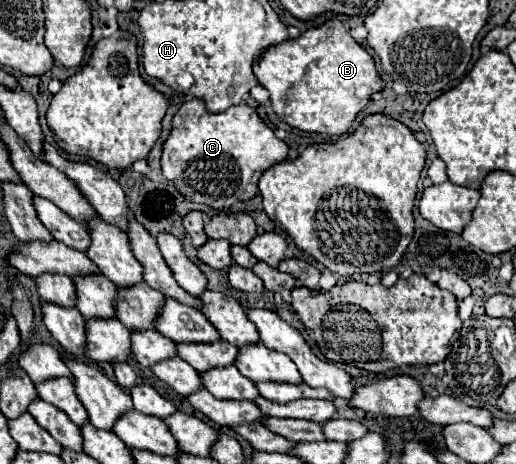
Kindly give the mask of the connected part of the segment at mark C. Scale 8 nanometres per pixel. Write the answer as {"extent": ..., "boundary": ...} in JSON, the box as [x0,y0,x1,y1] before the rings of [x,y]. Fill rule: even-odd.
{"extent":[162,98,288,210],"boundary":[[[192,98],[180,106],[180,110],[172,118],[172,130],[166,142],[162,144],[162,174],[166,180],[176,184],[176,190],[192,200],[206,206],[212,206],[216,210],[230,208],[234,202],[246,202],[254,198],[258,190],[258,178],[262,172],[288,158],[288,146],[282,142],[272,128],[264,124],[264,120],[258,116],[258,112],[248,104],[236,104],[228,108],[226,112],[208,112],[204,102],[198,98]]]}

